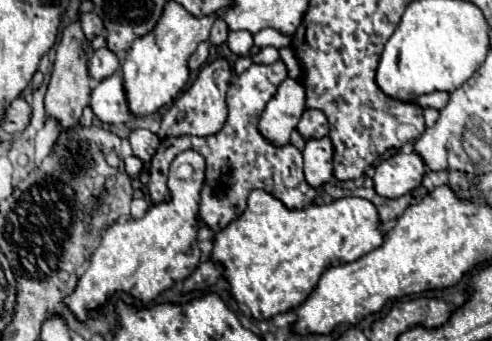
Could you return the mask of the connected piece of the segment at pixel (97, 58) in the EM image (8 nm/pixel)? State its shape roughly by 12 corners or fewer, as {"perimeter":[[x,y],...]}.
{"perimeter":[[100,48],[88,62],[94,80],[112,76],[120,66],[118,54]]}

